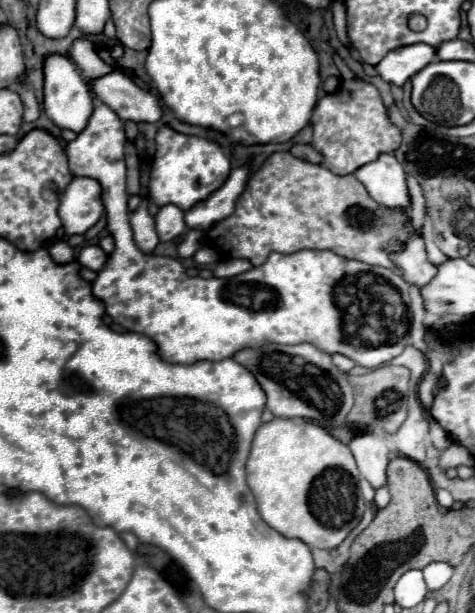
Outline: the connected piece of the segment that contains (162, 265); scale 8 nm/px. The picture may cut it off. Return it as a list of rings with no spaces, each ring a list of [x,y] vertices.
[[[96,106],[88,126],[76,140],[68,142],[66,154],[74,176],[96,178],[102,186],[102,202],[108,216],[108,230],[114,236],[116,250],[92,284],[92,292],[106,304],[112,320],[130,332],[152,338],[160,356],[174,364],[192,364],[198,360],[226,360],[242,348],[260,348],[266,344],[302,344],[310,342],[326,354],[342,354],[364,368],[378,368],[396,358],[408,344],[412,324],[412,308],[408,284],[390,268],[370,266],[358,260],[340,258],[330,250],[300,250],[294,254],[270,254],[270,258],[248,272],[232,278],[200,278],[186,276],[184,266],[166,256],[144,254],[136,248],[130,230],[126,166],[124,166],[124,122],[108,110]]]

